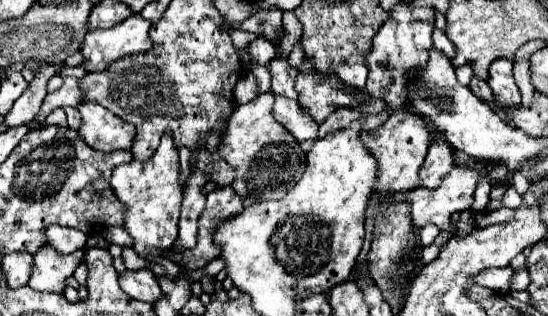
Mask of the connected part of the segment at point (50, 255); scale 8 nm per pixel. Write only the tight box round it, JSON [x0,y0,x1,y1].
[28,246,84,292]

